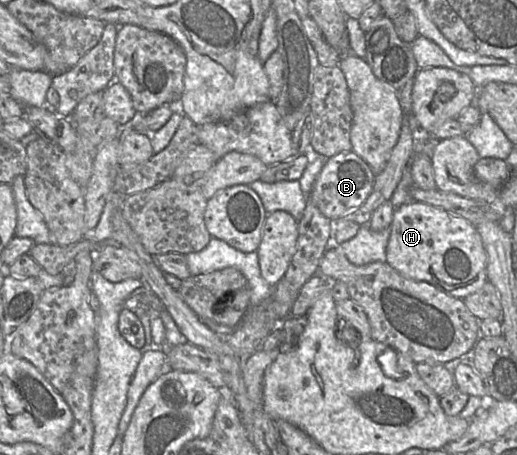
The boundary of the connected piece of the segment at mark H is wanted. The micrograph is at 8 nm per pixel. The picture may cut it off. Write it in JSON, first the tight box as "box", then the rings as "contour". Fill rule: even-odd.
{"box":[386,201,487,299],"contour":[[[419,201],[396,206],[390,223],[386,262],[413,280],[425,281],[446,294],[464,299],[487,282],[487,255],[474,224]]]}

